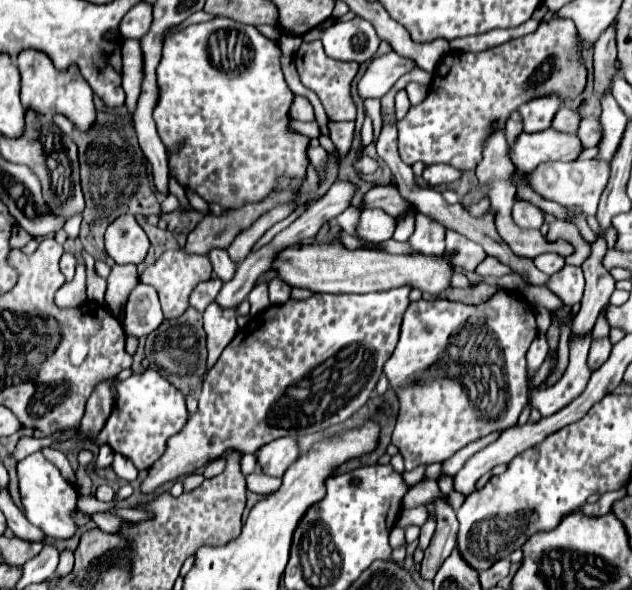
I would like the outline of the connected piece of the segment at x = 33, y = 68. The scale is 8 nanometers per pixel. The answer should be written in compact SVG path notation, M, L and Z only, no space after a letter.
M32 48L22 50L16 56L16 60L18 60L20 76L22 76L20 98L22 98L24 108L36 108L36 112L44 112L44 114L60 112L68 116L72 124L78 128L88 128L88 124L92 124L92 120L96 118L96 110L92 102L92 88L82 78L76 64L70 64L66 70L56 70L52 60L44 52L32 50Z

